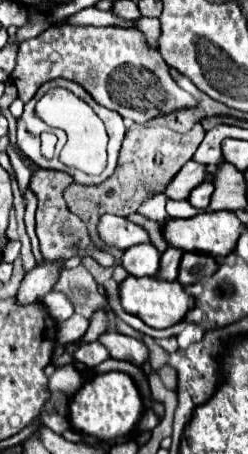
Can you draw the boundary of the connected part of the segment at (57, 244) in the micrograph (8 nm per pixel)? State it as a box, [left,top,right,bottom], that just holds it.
[30,170,114,266]

